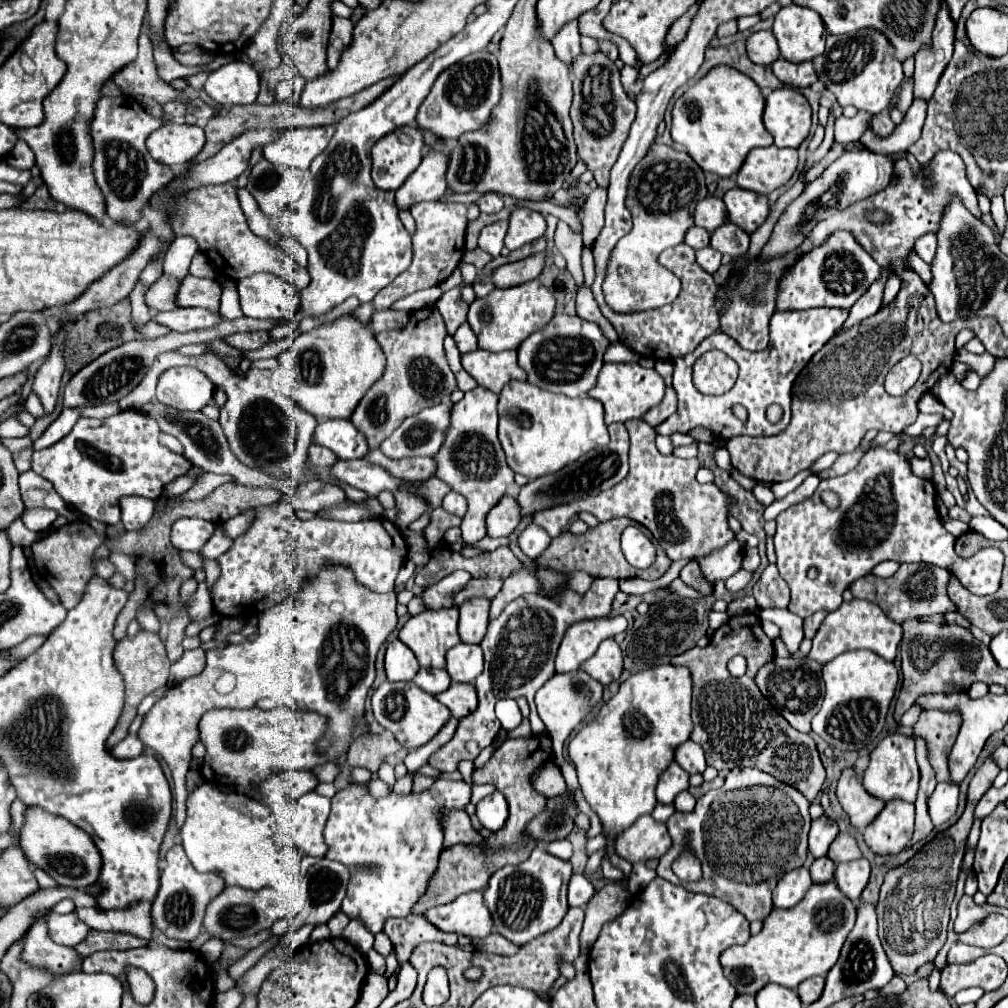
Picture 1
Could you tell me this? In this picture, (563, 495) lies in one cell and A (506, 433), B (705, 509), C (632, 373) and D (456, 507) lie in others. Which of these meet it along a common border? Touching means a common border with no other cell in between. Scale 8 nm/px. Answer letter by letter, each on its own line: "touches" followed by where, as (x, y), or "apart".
A: touches (577, 458)
B: touches (604, 489)
C: touches (615, 422)
D: apart

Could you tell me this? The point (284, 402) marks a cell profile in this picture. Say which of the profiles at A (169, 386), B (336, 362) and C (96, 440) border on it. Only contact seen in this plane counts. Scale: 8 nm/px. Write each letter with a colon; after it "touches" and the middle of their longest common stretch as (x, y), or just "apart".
A: touches (184, 365)
B: touches (291, 397)
C: touches (131, 408)

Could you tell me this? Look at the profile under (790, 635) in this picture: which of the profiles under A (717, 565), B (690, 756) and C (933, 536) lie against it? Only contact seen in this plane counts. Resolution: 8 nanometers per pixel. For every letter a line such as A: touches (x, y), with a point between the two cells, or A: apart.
A: apart
B: apart
C: touches (794, 613)

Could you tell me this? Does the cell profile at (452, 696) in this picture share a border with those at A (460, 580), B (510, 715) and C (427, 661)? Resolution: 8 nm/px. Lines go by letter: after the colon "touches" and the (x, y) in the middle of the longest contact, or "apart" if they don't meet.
A: apart
B: apart
C: apart

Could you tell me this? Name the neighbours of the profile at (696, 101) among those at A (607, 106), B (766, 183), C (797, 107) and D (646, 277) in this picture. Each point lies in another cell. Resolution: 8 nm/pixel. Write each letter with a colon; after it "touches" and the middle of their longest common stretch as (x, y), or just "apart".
A: apart
B: touches (749, 152)
C: touches (763, 122)
D: touches (693, 160)

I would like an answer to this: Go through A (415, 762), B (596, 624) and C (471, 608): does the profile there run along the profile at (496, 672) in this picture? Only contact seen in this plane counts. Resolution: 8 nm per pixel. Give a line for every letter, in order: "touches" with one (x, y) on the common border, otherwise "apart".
A: touches (446, 741)
B: touches (565, 632)
C: touches (484, 633)

